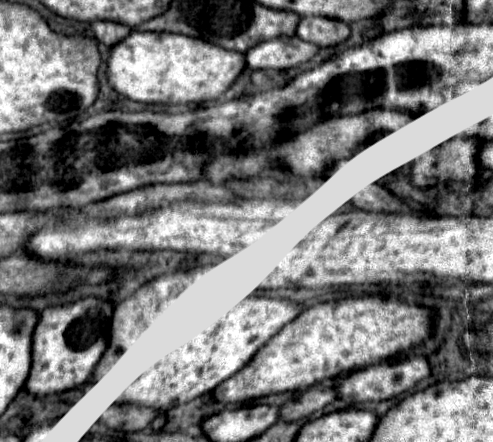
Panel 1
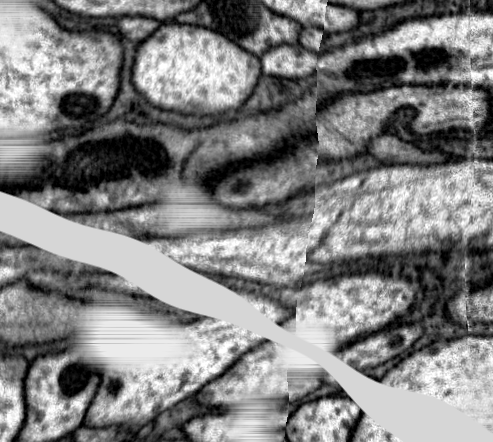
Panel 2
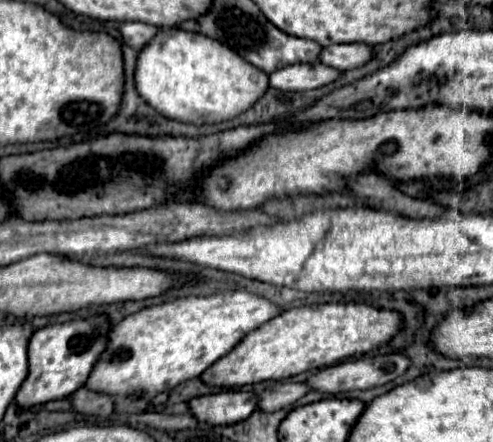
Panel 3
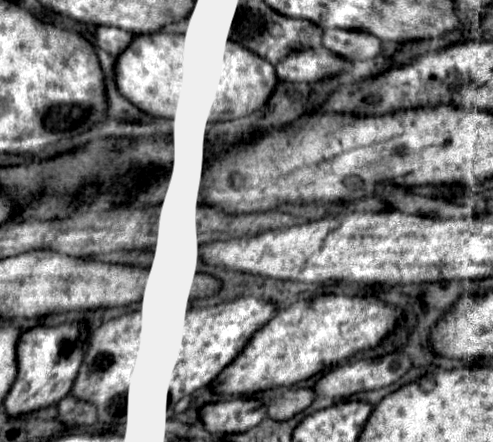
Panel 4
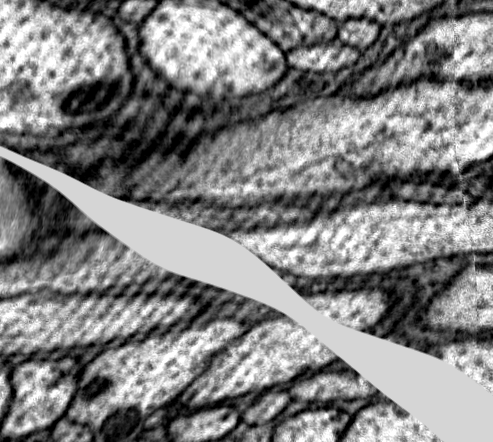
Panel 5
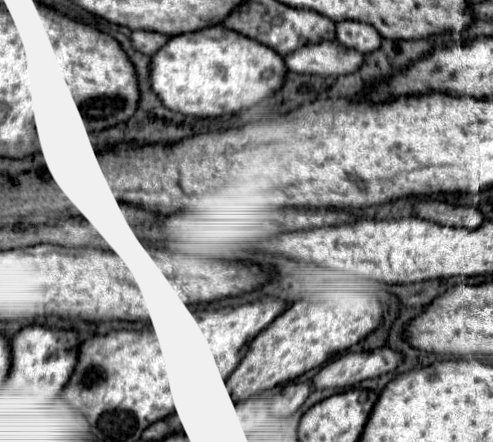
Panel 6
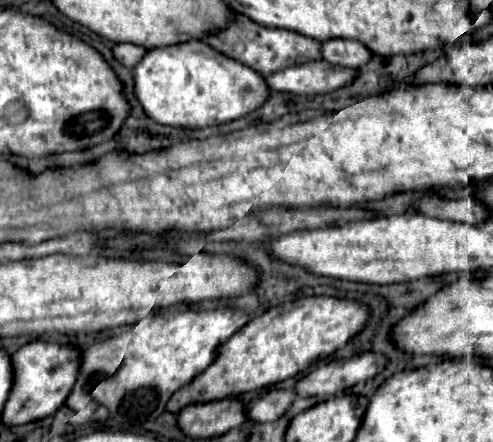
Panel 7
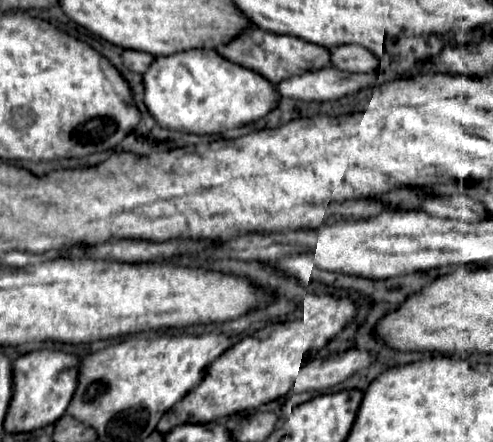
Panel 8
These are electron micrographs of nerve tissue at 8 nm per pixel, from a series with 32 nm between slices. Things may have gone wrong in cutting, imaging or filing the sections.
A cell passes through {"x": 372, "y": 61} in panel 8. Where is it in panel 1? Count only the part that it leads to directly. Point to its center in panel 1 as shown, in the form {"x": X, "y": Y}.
{"x": 323, "y": 32}

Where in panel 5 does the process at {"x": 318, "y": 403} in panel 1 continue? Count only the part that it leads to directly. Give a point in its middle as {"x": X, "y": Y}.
{"x": 258, "y": 412}

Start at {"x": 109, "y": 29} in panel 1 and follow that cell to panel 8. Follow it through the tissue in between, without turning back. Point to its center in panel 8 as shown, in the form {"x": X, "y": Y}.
{"x": 139, "y": 62}

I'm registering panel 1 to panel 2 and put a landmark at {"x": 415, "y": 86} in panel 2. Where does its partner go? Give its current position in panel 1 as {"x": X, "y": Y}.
{"x": 396, "y": 106}

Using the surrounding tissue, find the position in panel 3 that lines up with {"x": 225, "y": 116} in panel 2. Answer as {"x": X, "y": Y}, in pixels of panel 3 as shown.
{"x": 223, "y": 122}

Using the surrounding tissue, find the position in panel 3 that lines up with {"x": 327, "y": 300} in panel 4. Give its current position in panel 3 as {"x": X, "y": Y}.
{"x": 320, "y": 309}

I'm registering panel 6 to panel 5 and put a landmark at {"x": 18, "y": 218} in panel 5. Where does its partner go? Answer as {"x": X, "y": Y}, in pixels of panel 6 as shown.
{"x": 0, "y": 201}

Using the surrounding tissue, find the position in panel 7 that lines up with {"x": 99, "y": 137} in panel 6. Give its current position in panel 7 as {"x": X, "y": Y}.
{"x": 80, "y": 155}

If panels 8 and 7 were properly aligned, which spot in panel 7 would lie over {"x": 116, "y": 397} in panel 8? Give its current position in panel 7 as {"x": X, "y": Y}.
{"x": 126, "y": 377}

